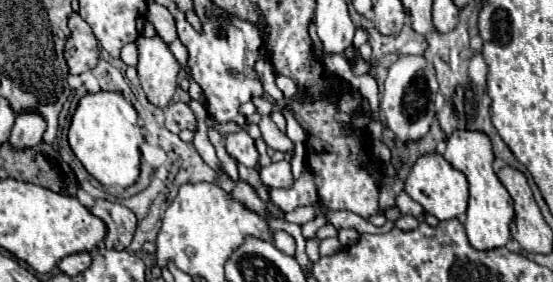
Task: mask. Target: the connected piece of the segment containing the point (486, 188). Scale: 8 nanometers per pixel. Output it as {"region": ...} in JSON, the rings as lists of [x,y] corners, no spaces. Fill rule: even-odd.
{"region":[[[456,129],[446,139],[446,153],[444,159],[452,163],[456,169],[460,169],[468,183],[470,183],[470,201],[468,201],[468,215],[466,215],[466,233],[468,241],[474,249],[494,249],[504,247],[510,239],[510,221],[514,217],[512,197],[508,195],[506,187],[500,183],[500,179],[494,173],[494,153],[490,137],[484,131],[460,131]]]}

